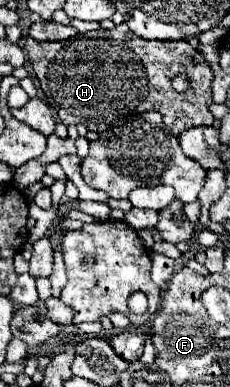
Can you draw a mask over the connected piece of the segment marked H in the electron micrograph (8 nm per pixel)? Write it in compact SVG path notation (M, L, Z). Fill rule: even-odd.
M121 23L121 25L115 25L111 31L97 29L89 33L79 33L69 41L51 43L51 41L35 41L27 37L23 49L25 49L27 61L31 63L39 79L39 87L43 89L47 103L59 113L65 125L83 123L87 129L101 133L117 117L123 117L129 113L145 113L145 111L159 111L163 115L165 125L175 135L179 135L189 127L213 125L213 115L209 111L213 71L205 63L203 53L199 49L193 49L185 41L147 41L137 37L125 23ZM177 75L185 75L189 79L191 87L185 93L177 93L171 87L171 79Z

